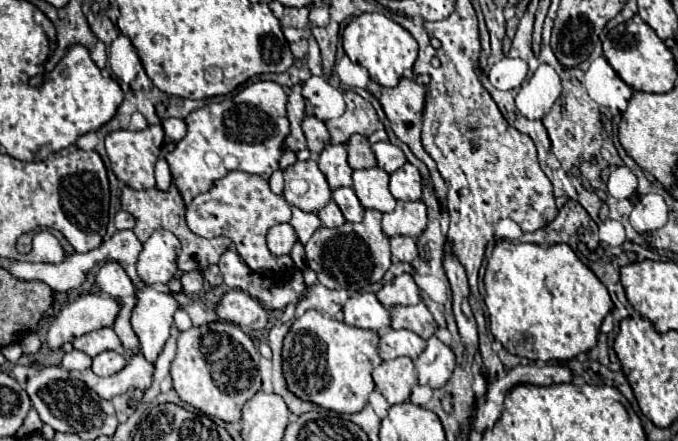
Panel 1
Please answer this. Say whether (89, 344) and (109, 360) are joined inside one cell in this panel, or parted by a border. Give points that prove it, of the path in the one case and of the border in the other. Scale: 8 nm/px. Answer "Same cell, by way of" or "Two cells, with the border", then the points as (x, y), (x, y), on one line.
Two cells, with the border (93, 358), (99, 355), (99, 353), (103, 353), (103, 351), (113, 350), (123, 352)

